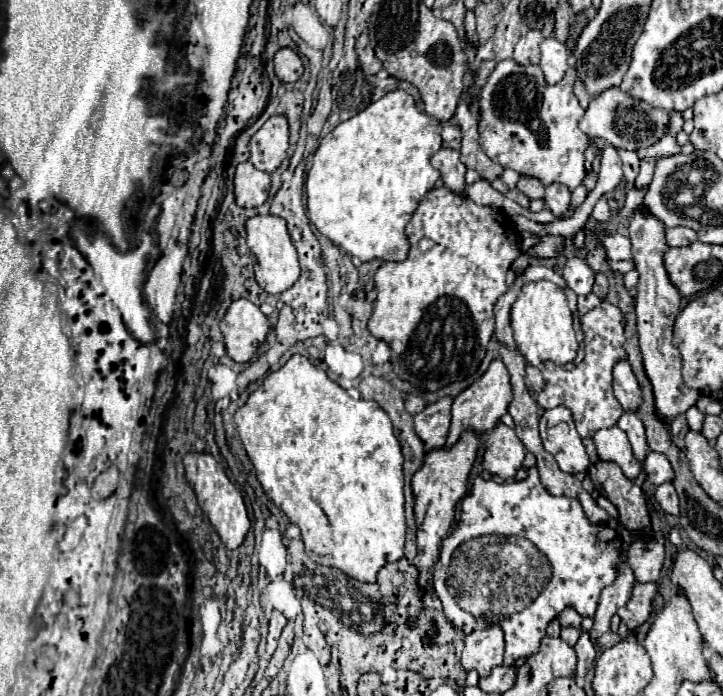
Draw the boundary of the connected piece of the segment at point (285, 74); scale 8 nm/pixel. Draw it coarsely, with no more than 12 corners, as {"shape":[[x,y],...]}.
{"shape":[[282,48],[274,56],[274,72],[282,82],[302,76],[302,60]]}

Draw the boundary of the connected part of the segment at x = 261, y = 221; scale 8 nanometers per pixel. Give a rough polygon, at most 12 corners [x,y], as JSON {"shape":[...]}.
{"shape":[[272,214],[246,222],[256,282],[282,294],[300,278],[286,222]]}

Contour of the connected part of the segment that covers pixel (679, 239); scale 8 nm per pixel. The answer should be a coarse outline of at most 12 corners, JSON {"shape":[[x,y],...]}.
{"shape":[[676,226],[666,230],[668,246],[680,248],[696,242],[692,228]]}

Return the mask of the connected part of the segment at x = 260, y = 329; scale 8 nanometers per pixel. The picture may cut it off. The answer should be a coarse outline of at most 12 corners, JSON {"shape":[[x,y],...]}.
{"shape":[[232,302],[220,322],[228,356],[250,362],[266,340],[256,304]]}

